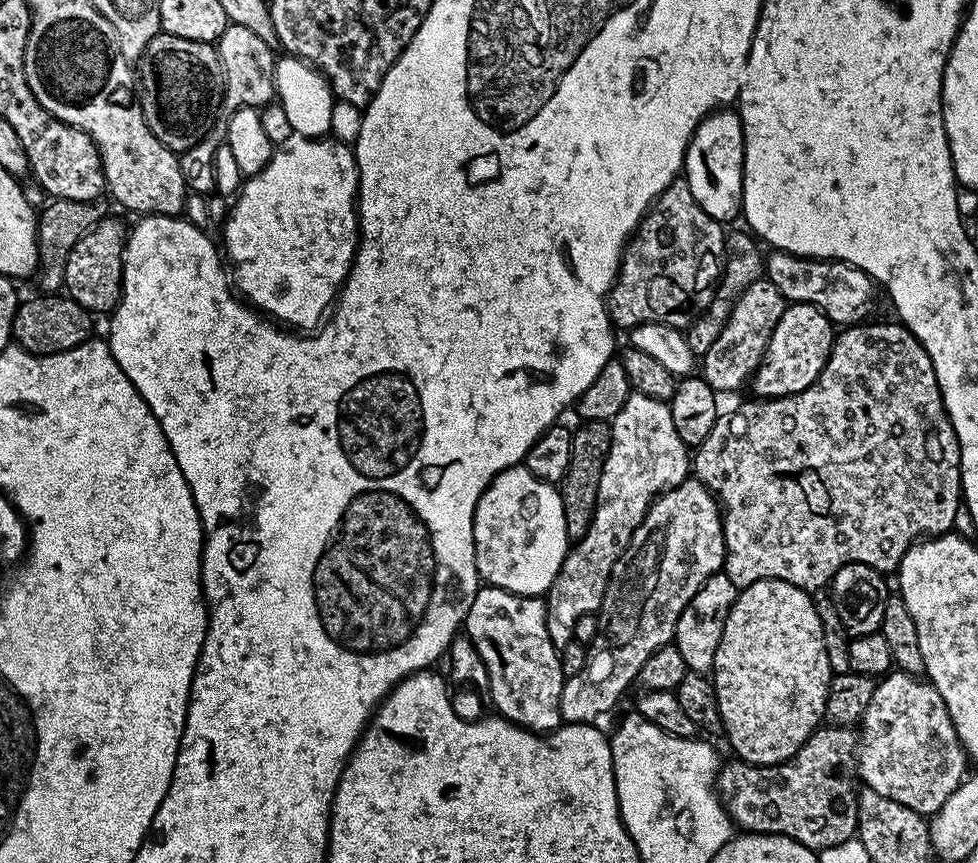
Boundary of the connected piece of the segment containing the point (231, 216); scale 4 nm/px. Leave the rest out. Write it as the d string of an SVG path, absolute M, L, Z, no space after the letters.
M296 138L286 147L277 147L273 151L268 164L260 172L247 177L241 183L238 195L231 201L233 203L232 209L231 206L227 209L226 215L222 220L225 248L223 248L223 251L226 253L227 263L230 265L230 280L234 285L235 291L251 307L259 310L261 313L267 314L273 321L279 322L281 325L287 326L292 330L312 330L325 319L326 313L333 307L340 289L343 288L344 282L348 278L348 273L352 271L352 265L356 259L356 250L358 247L358 213L356 202L360 191L360 171L356 169L355 151L349 145L347 148L346 145L339 144L338 141L332 139Z

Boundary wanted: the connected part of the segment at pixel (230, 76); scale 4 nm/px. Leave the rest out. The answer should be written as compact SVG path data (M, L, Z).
M229 23L228 29L220 35L219 40L215 41L214 47L216 53L220 55L220 71L224 87L222 100L225 105L229 104L229 109L254 108L260 110L265 105L273 103L276 95L275 66L277 61L277 57L272 56L273 45L262 42L262 38L258 38L258 34L254 34L254 30L246 30L246 26Z

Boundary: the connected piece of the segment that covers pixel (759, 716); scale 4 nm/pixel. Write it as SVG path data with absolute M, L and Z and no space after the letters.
M759 580L748 588L739 589L736 602L726 620L720 646L716 651L716 657L710 669L710 679L716 685L722 732L728 735L728 744L736 751L733 753L748 764L770 766L771 764L784 764L787 760L793 759L796 751L812 737L812 733L821 727L822 721L825 719L828 711L828 687L834 673L830 666L830 658L826 654L824 623L820 617L820 608L812 599L813 597L804 589L794 586L790 582Z

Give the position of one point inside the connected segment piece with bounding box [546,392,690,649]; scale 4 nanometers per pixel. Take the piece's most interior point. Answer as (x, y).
(646, 458)

